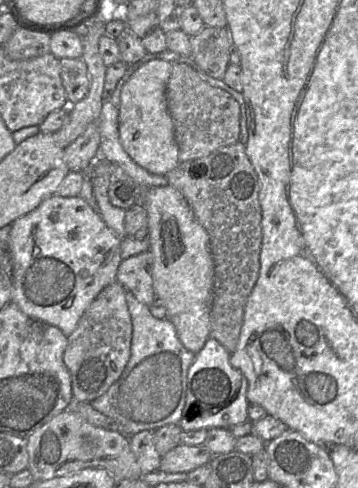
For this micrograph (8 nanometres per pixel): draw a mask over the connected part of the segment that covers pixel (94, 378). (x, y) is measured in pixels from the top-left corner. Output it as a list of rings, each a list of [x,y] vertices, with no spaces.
[[[114,281],[104,287],[67,337],[64,363],[71,375],[73,400],[90,403],[120,377],[130,358],[132,322],[125,288]]]

